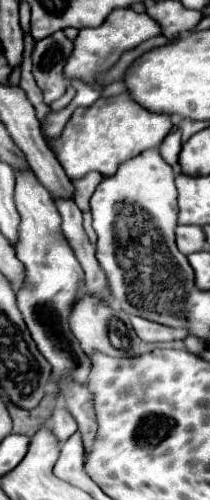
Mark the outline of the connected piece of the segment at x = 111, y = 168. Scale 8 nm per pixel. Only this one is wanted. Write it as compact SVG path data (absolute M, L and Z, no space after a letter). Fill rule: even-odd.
M130 93L116 97L100 97L92 107L80 107L70 117L60 139L52 141L56 157L70 179L80 179L90 171L100 171L102 175L116 173L118 165L140 155L146 149L158 147L170 133L172 121L164 113L152 113L140 107Z

